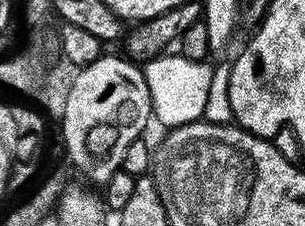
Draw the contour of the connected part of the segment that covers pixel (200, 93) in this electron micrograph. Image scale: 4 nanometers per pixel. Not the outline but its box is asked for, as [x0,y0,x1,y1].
[143,53,214,129]

